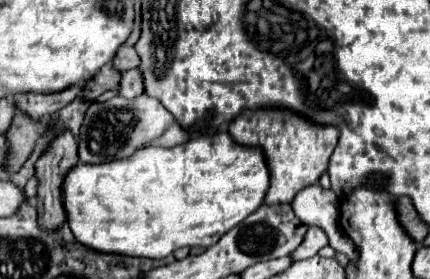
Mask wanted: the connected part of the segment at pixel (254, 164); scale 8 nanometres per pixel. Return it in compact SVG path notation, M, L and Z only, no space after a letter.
M224 130L200 134L172 148L148 146L130 158L108 164L78 164L64 178L64 208L76 240L100 252L166 258L182 246L208 248L230 228L256 212L270 188L266 156L258 146L242 146Z

